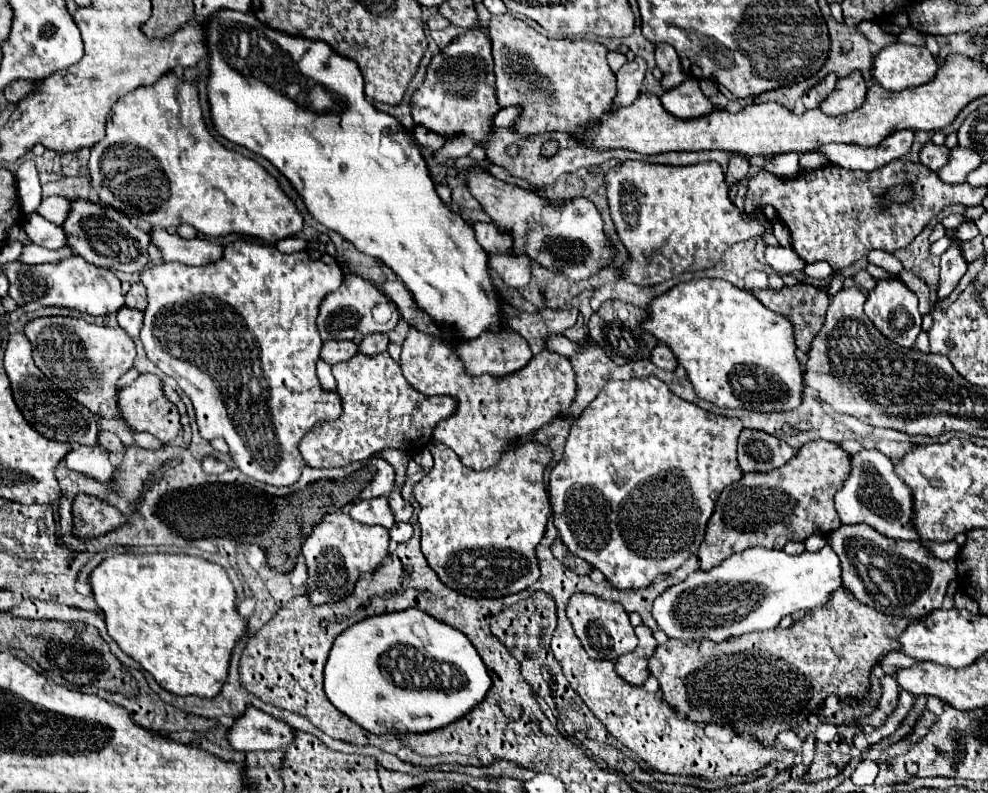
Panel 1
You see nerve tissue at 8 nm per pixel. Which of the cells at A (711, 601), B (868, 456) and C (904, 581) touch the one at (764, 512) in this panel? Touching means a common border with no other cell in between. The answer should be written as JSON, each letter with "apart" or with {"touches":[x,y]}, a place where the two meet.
{"A":{"touches":[739,552]},"B":{"touches":[838,489]},"C":{"touches":[832,529]}}

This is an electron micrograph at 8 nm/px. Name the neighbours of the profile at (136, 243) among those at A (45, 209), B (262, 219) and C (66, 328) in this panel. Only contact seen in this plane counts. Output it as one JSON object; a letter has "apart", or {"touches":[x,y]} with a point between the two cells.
{"A":{"touches":[66,212]},"B":{"touches":[113,208]},"C":"apart"}

